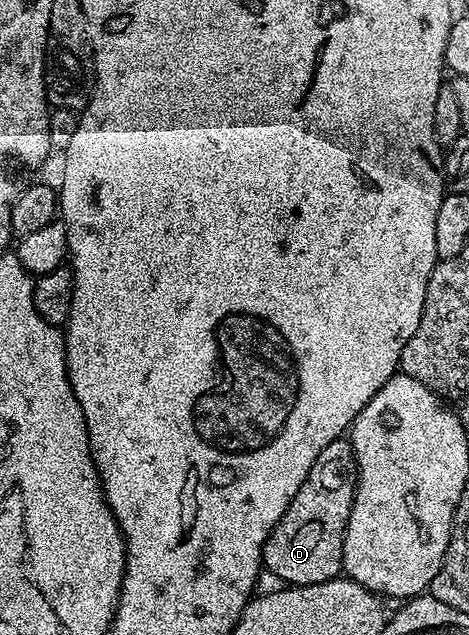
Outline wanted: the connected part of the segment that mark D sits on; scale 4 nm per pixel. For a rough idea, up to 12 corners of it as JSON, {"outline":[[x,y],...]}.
{"outline":[[344,438],[264,543],[288,586],[337,579],[355,493]]}

